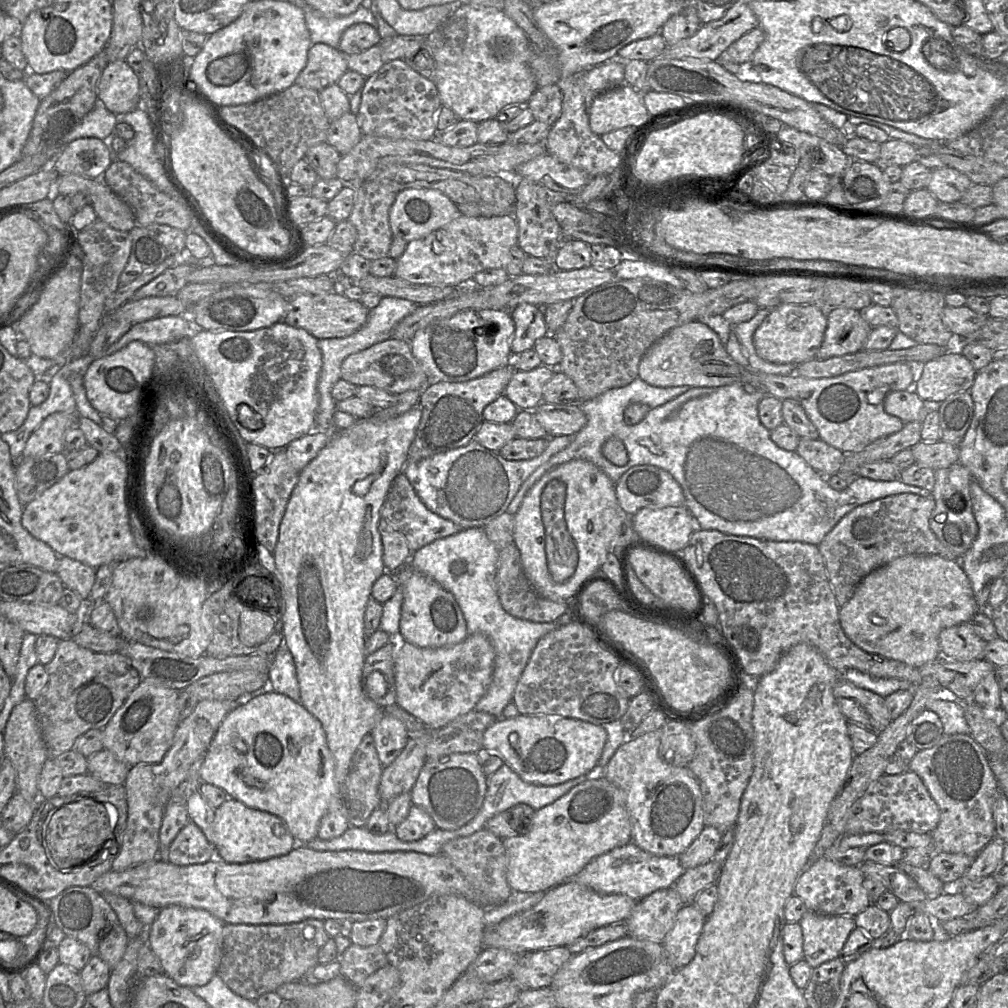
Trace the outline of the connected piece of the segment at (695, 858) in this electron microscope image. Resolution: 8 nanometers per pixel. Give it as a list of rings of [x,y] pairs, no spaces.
[[[704,826],[700,834],[691,842],[688,848],[679,855],[684,869],[705,864],[713,858],[722,839],[723,832],[713,826]]]

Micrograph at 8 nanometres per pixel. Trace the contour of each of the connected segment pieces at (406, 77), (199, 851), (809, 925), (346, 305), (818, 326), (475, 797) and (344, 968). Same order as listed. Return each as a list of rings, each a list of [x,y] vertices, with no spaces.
[[[395,59],[369,76],[361,90],[361,103],[356,115],[363,135],[394,139],[438,139],[436,115],[442,107],[433,81],[414,71],[403,59]]]
[[[191,821],[180,830],[167,852],[167,861],[177,866],[203,864],[215,857],[214,846]]]
[[[811,911],[803,914],[799,924],[803,934],[803,959],[812,968],[839,957],[850,933],[856,927],[853,916],[834,916]]]
[[[340,290],[326,294],[303,294],[289,300],[289,310],[284,321],[302,328],[316,339],[344,338],[358,331],[367,321],[369,309],[361,302],[346,298]]]
[[[782,304],[768,314],[753,335],[760,358],[776,364],[802,364],[816,358],[827,327],[827,315],[815,304]]]
[[[452,753],[429,759],[410,791],[412,805],[425,810],[435,822],[436,828],[457,830],[470,822],[481,809],[487,781],[488,776],[482,770],[477,753]]]
[[[351,944],[340,956],[341,975],[356,987],[387,965],[388,958],[379,944],[369,947]]]

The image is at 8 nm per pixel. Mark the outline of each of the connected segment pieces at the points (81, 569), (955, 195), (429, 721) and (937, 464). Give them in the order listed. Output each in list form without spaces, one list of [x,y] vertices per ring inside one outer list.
[[[58,556],[56,574],[65,588],[76,592],[84,601],[89,599],[96,579],[96,570],[93,567],[66,556]]]
[[[943,166],[932,170],[928,191],[938,202],[956,202],[973,183],[962,172]]]
[[[479,633],[468,635],[465,640],[454,646],[442,648],[422,648],[407,641],[400,641],[396,645],[394,660],[396,704],[421,720],[427,728],[442,728],[474,709],[491,683],[494,658],[494,648],[489,639]]]
[[[918,442],[911,447],[915,463],[938,470],[947,468],[959,461],[959,447],[943,442]]]

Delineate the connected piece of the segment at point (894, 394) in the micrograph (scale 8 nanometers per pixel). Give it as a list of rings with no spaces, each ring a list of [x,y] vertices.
[[[892,391],[884,398],[884,409],[889,415],[898,417],[904,423],[922,421],[928,405],[914,391]]]

